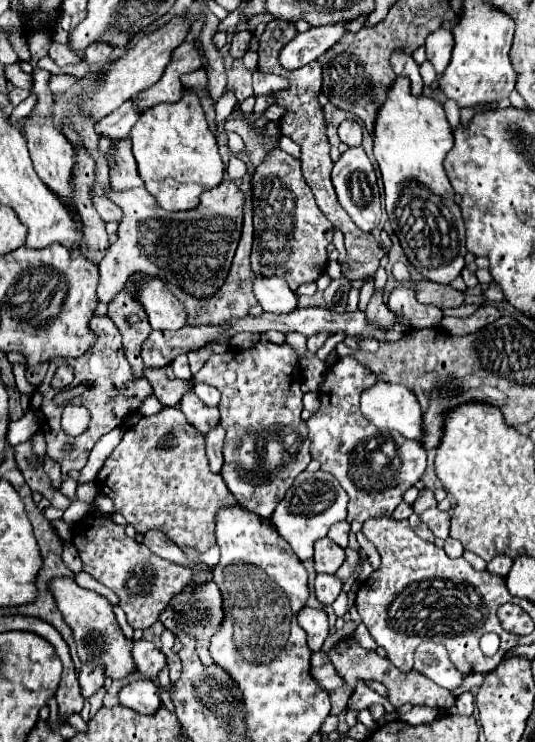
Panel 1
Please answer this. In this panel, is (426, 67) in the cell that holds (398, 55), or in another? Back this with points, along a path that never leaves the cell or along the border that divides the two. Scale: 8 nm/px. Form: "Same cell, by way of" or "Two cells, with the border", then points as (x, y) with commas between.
Two cells, with the border (420, 65), (420, 75), (424, 82), (422, 94)

